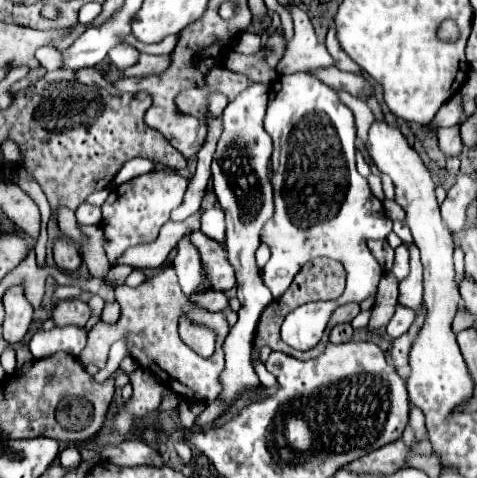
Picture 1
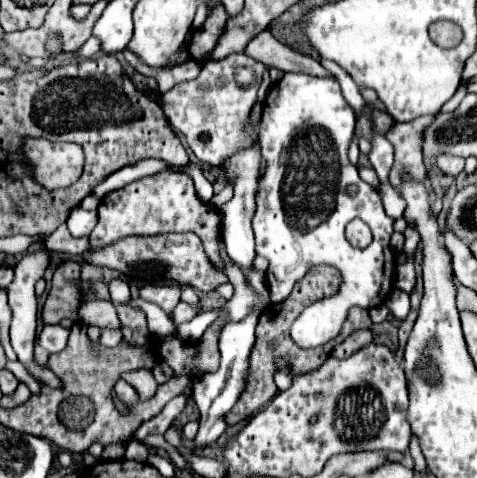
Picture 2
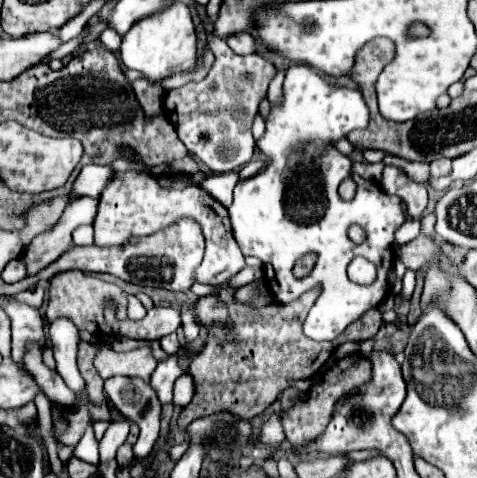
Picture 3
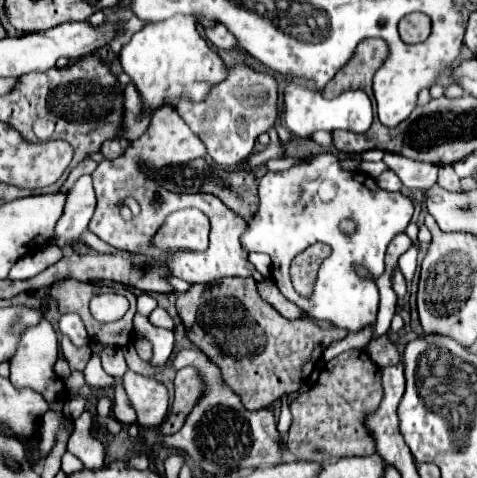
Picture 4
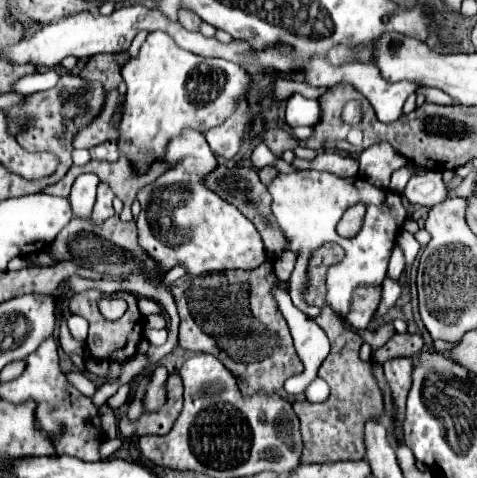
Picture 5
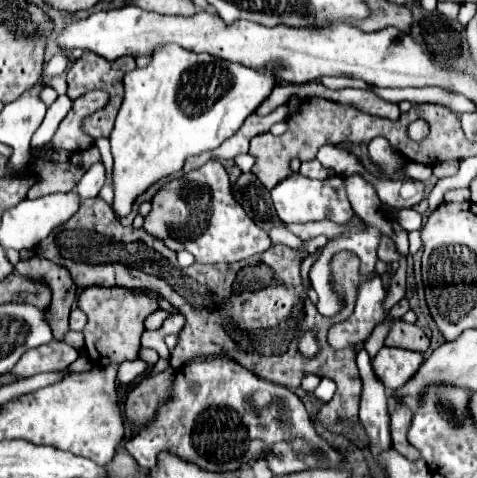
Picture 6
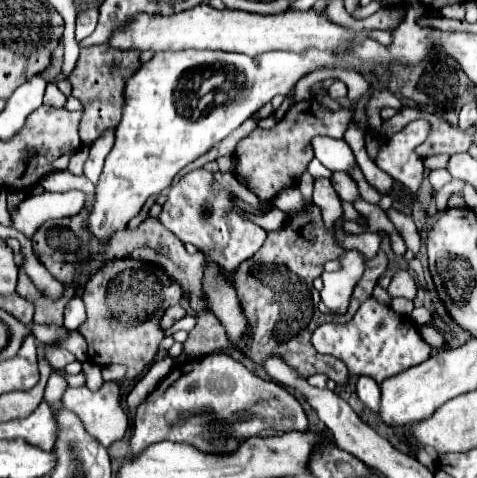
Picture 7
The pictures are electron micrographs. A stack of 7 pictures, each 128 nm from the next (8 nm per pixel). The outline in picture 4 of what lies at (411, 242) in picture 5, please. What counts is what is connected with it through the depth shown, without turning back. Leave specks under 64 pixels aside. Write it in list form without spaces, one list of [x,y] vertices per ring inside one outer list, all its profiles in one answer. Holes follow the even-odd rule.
[[[410,246],[408,252],[404,252],[398,260],[398,266],[400,266],[400,270],[408,282],[412,282],[412,276],[416,272],[416,256],[418,256],[418,248]]]

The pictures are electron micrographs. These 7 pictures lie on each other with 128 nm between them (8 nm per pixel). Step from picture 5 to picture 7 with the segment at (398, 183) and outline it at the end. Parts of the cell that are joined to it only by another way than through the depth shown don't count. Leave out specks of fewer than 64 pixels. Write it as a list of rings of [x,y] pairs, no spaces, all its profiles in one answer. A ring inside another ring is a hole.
[[[432,170],[428,176],[430,176],[432,184],[434,184],[434,190],[440,190],[444,184],[448,184],[452,180],[452,176],[446,170]]]

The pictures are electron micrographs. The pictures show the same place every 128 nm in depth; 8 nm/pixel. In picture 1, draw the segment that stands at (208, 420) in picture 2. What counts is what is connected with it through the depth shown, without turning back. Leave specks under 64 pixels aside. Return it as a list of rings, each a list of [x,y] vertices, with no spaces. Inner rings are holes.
[[[252,82],[246,92],[240,92],[224,110],[222,124],[224,132],[216,146],[216,156],[212,162],[212,184],[218,196],[222,210],[226,212],[226,250],[228,260],[236,268],[238,276],[238,294],[240,312],[238,322],[230,330],[224,352],[226,352],[226,368],[222,372],[222,396],[232,404],[238,394],[258,384],[258,376],[252,368],[252,336],[258,324],[262,310],[274,300],[270,290],[262,284],[254,252],[260,246],[260,228],[272,218],[274,212],[274,188],[270,184],[270,156],[272,156],[272,138],[264,132],[262,120],[268,102],[268,86],[260,82]]]

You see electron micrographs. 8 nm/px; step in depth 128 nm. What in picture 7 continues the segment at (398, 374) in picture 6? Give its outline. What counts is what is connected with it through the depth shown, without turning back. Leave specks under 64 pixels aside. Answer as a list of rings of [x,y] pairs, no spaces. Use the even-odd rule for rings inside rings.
[[[376,298],[364,300],[354,318],[346,324],[322,324],[312,334],[312,344],[320,354],[330,354],[346,362],[348,370],[358,376],[370,376],[378,384],[392,378],[424,360],[428,360],[432,348],[426,344],[408,316],[396,314],[392,308],[380,304]]]

